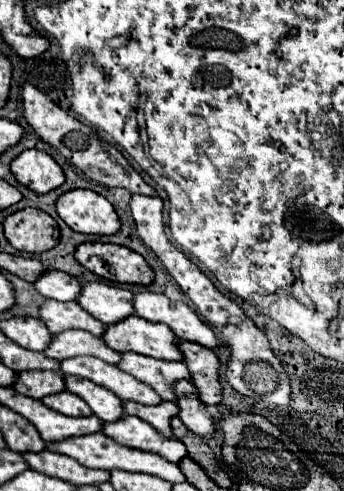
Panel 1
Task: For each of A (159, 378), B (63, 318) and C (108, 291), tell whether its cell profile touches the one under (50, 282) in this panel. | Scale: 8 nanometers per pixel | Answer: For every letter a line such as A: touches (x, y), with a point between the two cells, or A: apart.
A: apart
B: touches (60, 301)
C: touches (79, 291)

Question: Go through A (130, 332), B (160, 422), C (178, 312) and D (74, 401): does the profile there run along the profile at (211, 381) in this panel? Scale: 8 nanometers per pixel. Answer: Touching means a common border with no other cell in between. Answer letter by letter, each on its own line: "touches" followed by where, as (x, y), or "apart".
A: touches (179, 351)
B: apart
C: touches (196, 343)
D: apart

